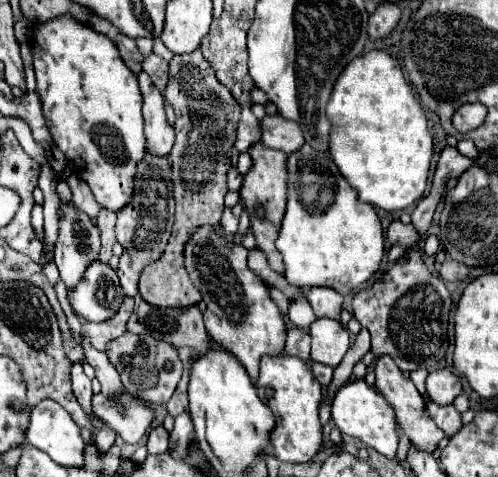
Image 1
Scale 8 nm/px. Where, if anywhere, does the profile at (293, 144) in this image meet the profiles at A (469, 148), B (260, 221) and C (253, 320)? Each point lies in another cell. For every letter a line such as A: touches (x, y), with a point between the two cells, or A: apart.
A: apart
B: touches (273, 148)
C: apart

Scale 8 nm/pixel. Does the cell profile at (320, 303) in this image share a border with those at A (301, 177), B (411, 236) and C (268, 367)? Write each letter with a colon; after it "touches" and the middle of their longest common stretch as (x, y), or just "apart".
A: touches (328, 287)
B: apart
C: apart

